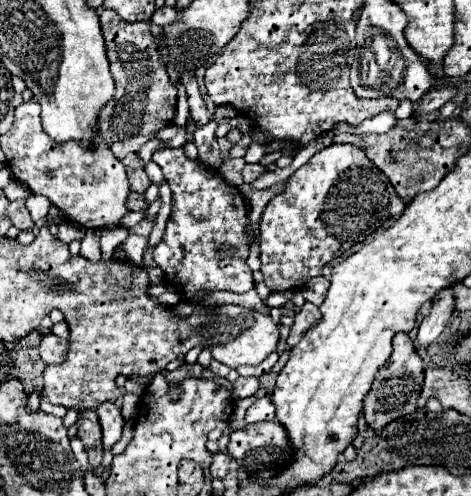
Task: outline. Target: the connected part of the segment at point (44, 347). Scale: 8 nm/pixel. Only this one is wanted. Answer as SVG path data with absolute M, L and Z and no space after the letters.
M44 334L42 340L40 340L40 358L46 362L46 364L56 364L60 360L64 360L64 352L66 352L66 340L64 338L58 338L56 334Z

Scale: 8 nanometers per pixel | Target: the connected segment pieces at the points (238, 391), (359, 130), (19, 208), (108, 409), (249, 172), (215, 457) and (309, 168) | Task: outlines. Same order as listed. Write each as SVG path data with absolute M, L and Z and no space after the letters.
M238 376L238 380L234 382L234 396L238 398L246 398L246 396L252 396L256 394L256 390L260 388L258 384L258 378L244 378L244 376Z
M382 112L374 118L360 122L358 126L348 126L346 122L340 122L335 125L334 130L336 134L382 134L382 132L388 132L394 124L396 124L396 116L392 112Z
M22 200L10 202L10 206L8 206L8 216L10 216L12 224L14 224L18 230L30 230L30 228L34 228L34 222L30 220L30 214L28 214L28 210L26 210L26 206L24 206Z
M114 402L98 404L96 414L98 414L100 426L102 426L102 444L104 444L104 450L110 450L120 440L120 436L122 436L124 420L122 420L120 410L118 410L118 406Z
M260 163L255 164L246 164L246 168L244 168L244 182L246 184L250 184L250 182L254 182L256 178L260 178L262 174L266 172L266 166L262 166Z
M216 452L212 454L212 464L210 464L210 472L214 478L224 478L228 474L230 468L230 456L224 452Z
M332 144L332 146L324 148L324 150L320 150L320 152L314 154L302 168L298 168L298 170L292 174L292 178L290 178L288 184L286 184L286 190L280 192L278 196L274 196L274 198L268 202L266 210L262 212L262 220L260 220L260 260L262 260L264 284L270 288L270 292L284 292L284 290L290 290L290 288L302 288L302 286L306 286L310 278L320 276L322 266L326 266L326 264L332 260L332 256L344 254L348 248L352 248L354 244L362 242L362 240L364 240L366 236L370 236L374 230L382 228L388 220L398 218L404 210L406 210L404 200L396 194L392 182L384 176L384 172L380 172L380 170L366 158L364 150L360 150L358 146L352 146L352 144Z

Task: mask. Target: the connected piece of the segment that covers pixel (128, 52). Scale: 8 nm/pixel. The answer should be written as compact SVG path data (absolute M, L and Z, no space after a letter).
M102 10L100 24L106 40L110 70L116 82L114 98L100 112L100 134L104 142L112 146L112 154L124 164L128 178L132 180L132 190L144 192L144 162L138 152L132 152L132 146L142 146L152 138L146 136L148 128L164 128L174 120L176 88L158 58L158 46L150 34L148 22L126 22L120 20L116 12Z

